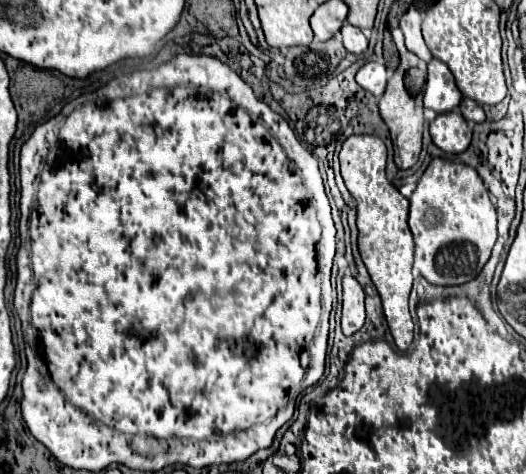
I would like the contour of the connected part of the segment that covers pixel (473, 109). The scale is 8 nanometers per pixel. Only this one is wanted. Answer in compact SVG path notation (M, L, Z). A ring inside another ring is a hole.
M463 98L459 110L461 110L461 114L463 114L469 122L483 122L483 120L485 120L483 108L481 108L475 100L471 100L471 98Z

